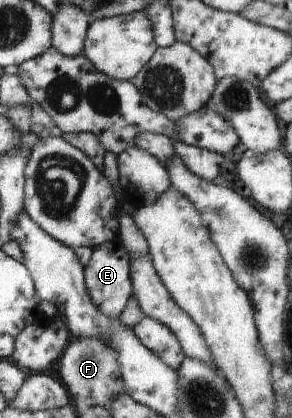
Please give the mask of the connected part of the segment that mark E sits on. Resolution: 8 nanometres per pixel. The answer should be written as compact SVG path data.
M110 241L92 249L92 257L85 265L85 282L93 303L110 318L122 315L133 297L130 252L121 241Z

